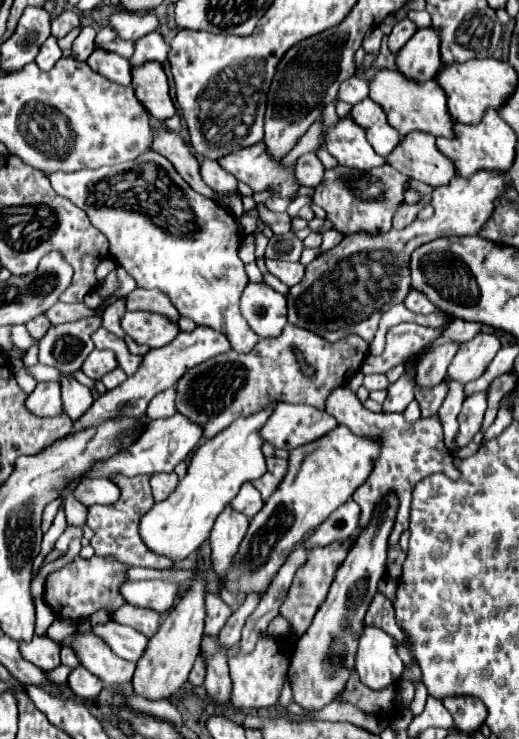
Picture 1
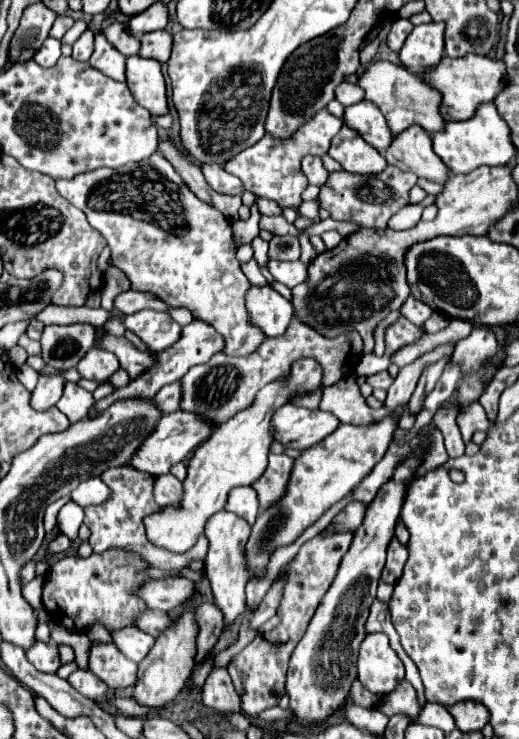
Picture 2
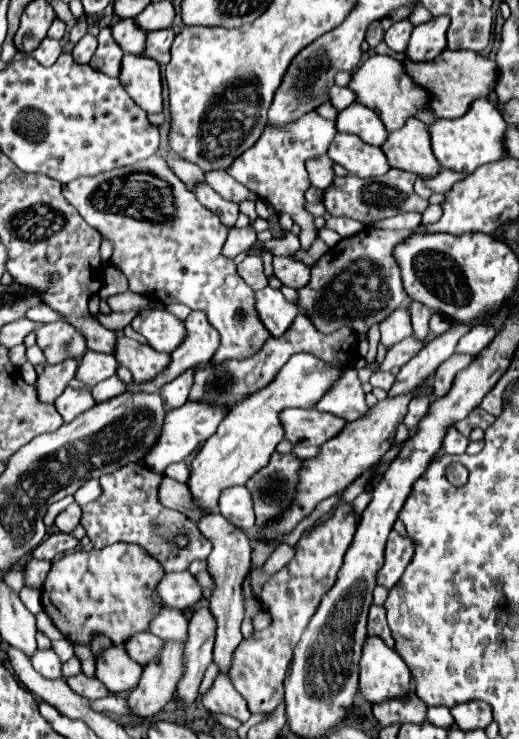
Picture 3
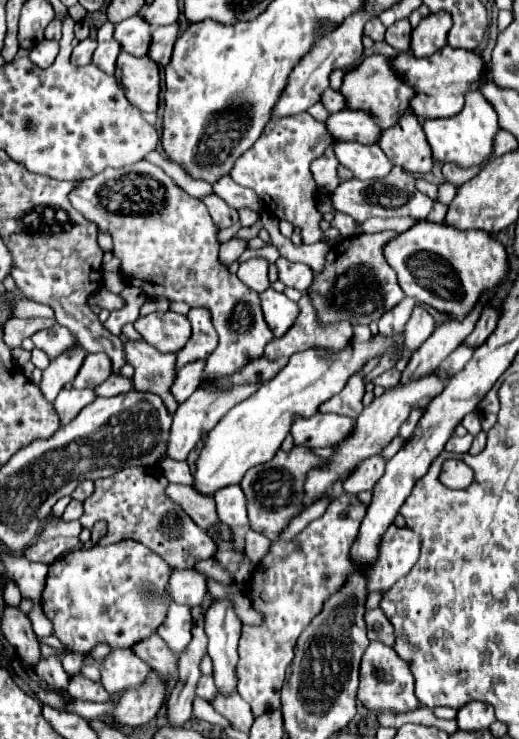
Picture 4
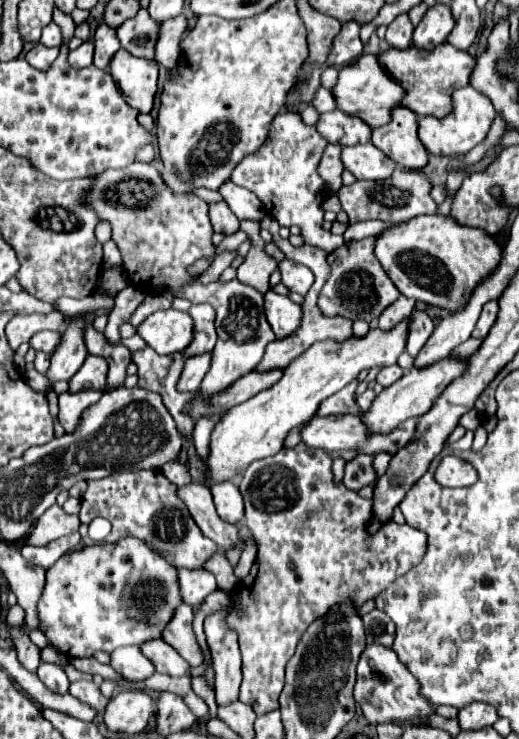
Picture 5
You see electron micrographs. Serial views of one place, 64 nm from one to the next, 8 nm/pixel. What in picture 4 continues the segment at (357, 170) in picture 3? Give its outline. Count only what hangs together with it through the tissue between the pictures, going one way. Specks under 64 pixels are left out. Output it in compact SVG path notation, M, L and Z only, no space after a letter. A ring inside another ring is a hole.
M334 142L334 154L342 166L346 166L354 178L372 180L382 178L392 170L390 160L378 148L378 144L364 146L356 142Z

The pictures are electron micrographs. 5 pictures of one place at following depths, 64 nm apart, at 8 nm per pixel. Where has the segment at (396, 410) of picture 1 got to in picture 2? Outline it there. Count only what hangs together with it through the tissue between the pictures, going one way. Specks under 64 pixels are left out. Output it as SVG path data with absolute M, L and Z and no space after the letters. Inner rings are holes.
M452 344L438 346L434 352L422 356L422 358L416 360L414 364L404 366L404 368L398 372L396 380L392 382L392 386L388 388L388 398L386 398L384 406L390 408L390 410L398 410L398 408L406 406L408 400L410 400L410 396L412 396L412 392L414 392L414 388L416 388L416 382L418 382L422 370L424 370L430 362L436 362L436 360L440 360L442 356L450 356L450 354L452 354Z

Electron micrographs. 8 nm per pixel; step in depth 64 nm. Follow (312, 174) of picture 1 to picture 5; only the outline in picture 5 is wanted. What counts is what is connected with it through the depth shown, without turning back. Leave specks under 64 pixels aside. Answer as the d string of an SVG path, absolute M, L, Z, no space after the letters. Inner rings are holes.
M328 144L326 150L324 150L324 156L322 156L320 164L318 164L318 172L320 172L320 178L334 192L342 184L342 180L340 180L342 170L344 170L344 166L342 166L342 160L340 160L340 146L338 144Z

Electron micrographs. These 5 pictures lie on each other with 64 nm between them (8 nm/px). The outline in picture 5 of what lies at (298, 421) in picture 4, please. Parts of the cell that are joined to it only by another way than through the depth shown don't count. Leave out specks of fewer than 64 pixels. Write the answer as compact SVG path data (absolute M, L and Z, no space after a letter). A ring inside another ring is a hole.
M338 414L338 416L314 416L308 424L302 426L302 442L308 444L310 448L322 448L322 450L356 450L364 454L378 454L382 450L396 454L402 444L408 444L412 440L416 428L416 418L402 422L396 430L392 430L386 436L372 434L368 436L368 428L364 428L364 422L360 416L352 414Z

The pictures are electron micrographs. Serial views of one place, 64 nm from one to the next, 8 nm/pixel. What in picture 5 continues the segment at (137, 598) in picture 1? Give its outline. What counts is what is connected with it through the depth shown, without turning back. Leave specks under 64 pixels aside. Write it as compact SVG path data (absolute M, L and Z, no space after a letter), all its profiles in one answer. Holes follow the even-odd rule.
M180 568L178 570L178 584L180 584L182 602L190 604L190 606L202 604L204 598L218 588L216 578L204 568L196 568L196 570Z

